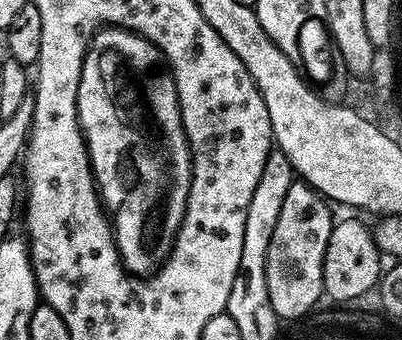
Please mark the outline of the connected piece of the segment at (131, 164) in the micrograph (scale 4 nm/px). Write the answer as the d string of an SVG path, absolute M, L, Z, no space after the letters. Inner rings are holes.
M115 27L98 29L92 40L88 42L88 51L84 54L80 82L76 92L76 119L80 129L84 132L84 142L88 145L88 158L92 164L92 174L96 180L100 200L111 220L112 231L116 234L116 250L120 253L120 260L124 262L124 268L129 273L147 279L172 254L172 249L176 245L176 236L186 215L190 183L192 182L192 148L188 146L188 136L182 123L178 91L172 78L172 70L168 68L168 62L160 54L160 48L154 43L150 43L145 37L140 37L137 33L131 33L128 29Z

